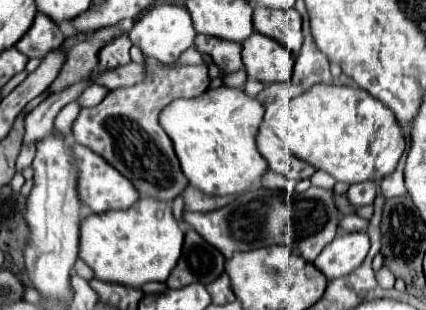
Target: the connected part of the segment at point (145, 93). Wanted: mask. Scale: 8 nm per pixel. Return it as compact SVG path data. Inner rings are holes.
M146 58L146 68L152 72L150 80L138 86L110 90L110 94L98 106L82 108L72 132L76 142L92 148L122 176L126 176L138 190L140 198L150 196L172 202L188 186L188 180L180 170L172 140L158 124L158 114L176 98L200 96L208 88L210 76L206 64L164 68L160 62ZM138 128L148 136L138 136Z

